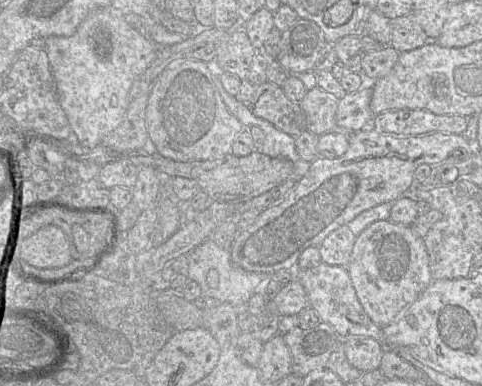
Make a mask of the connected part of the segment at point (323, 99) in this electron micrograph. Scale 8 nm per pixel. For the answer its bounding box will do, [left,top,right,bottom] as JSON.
[300,86,339,136]

